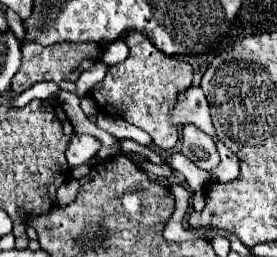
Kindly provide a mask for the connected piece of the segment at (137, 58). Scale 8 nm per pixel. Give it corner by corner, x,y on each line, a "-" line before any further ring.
130,32
124,40
130,46
130,56
122,64
108,68
106,78
90,92
92,100
106,116
120,116
134,126
156,126
156,132
178,136
178,126
172,124
170,116
178,94
192,86
192,66
180,58
166,56
140,32

